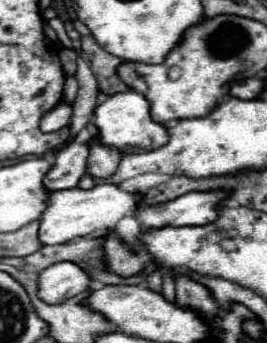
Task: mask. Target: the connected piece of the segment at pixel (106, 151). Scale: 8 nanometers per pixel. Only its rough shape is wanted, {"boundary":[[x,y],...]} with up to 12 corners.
{"boundary":[[90,142],[88,174],[108,178],[116,172],[122,152]]}

